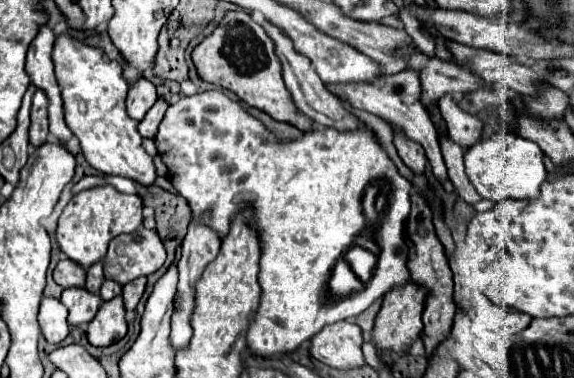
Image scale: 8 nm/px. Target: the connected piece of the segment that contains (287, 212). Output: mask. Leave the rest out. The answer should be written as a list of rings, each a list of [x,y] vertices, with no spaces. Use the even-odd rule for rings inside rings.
[[[212,89],[212,91],[196,93],[192,97],[180,97],[176,103],[168,105],[168,111],[160,123],[156,147],[162,161],[168,167],[170,181],[190,205],[192,211],[190,221],[196,221],[202,213],[210,213],[206,225],[214,229],[220,239],[224,239],[230,231],[232,217],[240,213],[238,207],[250,203],[254,209],[250,217],[250,225],[258,231],[258,239],[260,239],[262,253],[260,253],[258,283],[262,295],[246,335],[246,351],[250,357],[274,359],[280,353],[292,353],[304,341],[312,339],[318,331],[322,331],[322,327],[360,315],[386,291],[410,281],[410,271],[406,267],[406,241],[402,231],[404,231],[404,221],[410,213],[412,183],[398,173],[388,153],[372,137],[370,131],[358,129],[358,131],[340,133],[336,129],[322,127],[302,135],[300,139],[280,141],[256,117],[252,117],[238,101],[232,101],[222,91]],[[368,187],[376,187],[378,191],[382,191],[382,195],[388,195],[386,197],[388,209],[374,227],[374,239],[380,247],[378,261],[364,291],[352,293],[346,299],[338,299],[330,303],[324,299],[328,291],[330,273],[336,261],[350,249],[356,235],[360,235],[360,231],[364,231],[364,227],[368,225],[362,211],[362,199]],[[308,227],[316,227],[312,237],[308,237]]]

